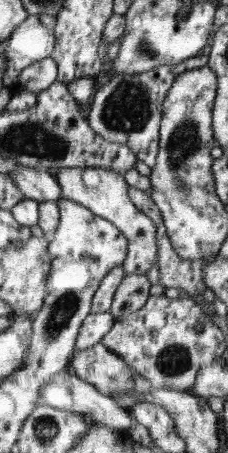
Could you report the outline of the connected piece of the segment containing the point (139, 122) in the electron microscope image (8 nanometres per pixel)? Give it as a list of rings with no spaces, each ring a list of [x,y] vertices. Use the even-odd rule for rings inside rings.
[[[212,40],[206,49],[194,58],[174,66],[144,71],[142,74],[126,76],[117,74],[103,87],[100,87],[91,104],[87,117],[89,126],[95,133],[112,143],[127,145],[137,159],[141,159],[151,170],[158,165],[158,151],[161,145],[162,107],[167,94],[174,85],[174,78],[183,72],[207,65]]]

